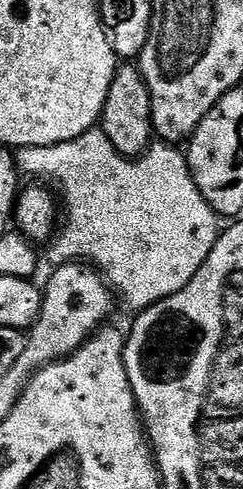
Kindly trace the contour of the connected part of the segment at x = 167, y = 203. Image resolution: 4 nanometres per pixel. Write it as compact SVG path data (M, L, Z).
M101 129L86 131L73 141L49 145L45 149L24 150L22 170L35 174L39 181L48 175L59 186L61 207L67 210L67 220L64 223L62 220L50 244L50 266L64 267L69 261L86 261L107 280L112 292L123 298L124 305L132 307L135 313L185 289L197 269L205 265L205 257L209 257L213 245L219 240L221 219L209 201L205 201L201 189L197 189L186 154L179 150L178 146L155 141L138 159L126 159L113 149L113 141L109 141Z

